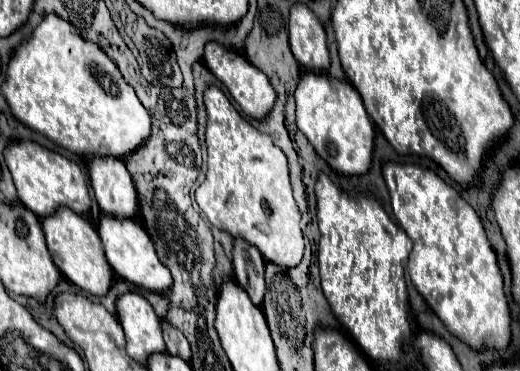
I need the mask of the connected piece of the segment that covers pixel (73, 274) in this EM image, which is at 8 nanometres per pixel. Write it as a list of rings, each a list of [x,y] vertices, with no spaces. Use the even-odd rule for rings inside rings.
[[[59,208],[55,214],[43,218],[43,232],[45,232],[49,254],[55,260],[61,274],[81,290],[93,296],[105,296],[113,280],[113,272],[105,260],[105,254],[101,252],[101,240],[97,240],[95,228],[73,210]]]

